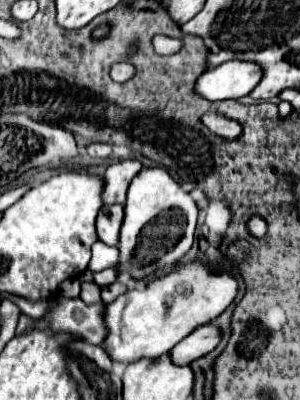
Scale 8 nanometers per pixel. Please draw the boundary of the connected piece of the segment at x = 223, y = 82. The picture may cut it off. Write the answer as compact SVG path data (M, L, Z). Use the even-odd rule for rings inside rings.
M230 61L210 67L196 81L196 91L208 101L240 99L252 93L262 79L262 69L252 61Z

